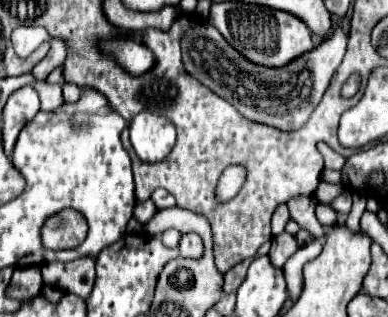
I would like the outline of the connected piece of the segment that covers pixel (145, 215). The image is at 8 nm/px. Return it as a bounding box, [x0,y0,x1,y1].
[133,199,158,223]

